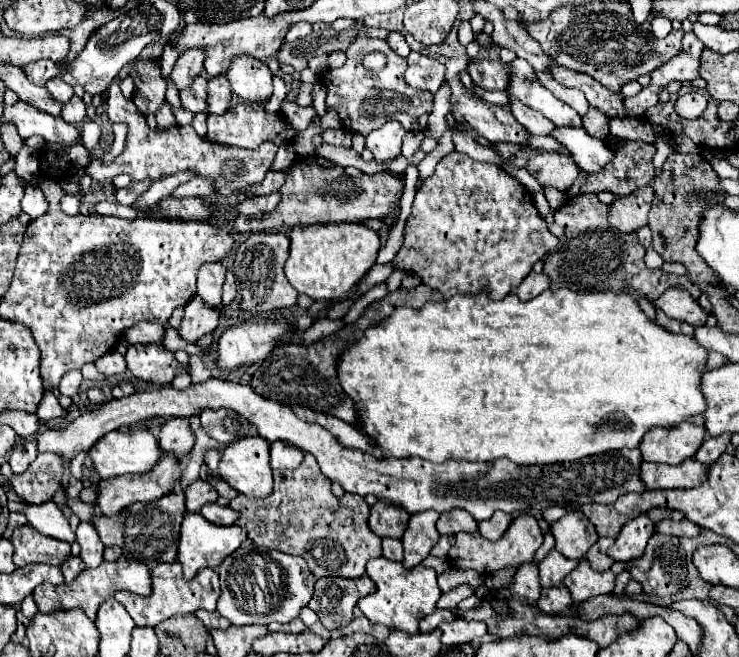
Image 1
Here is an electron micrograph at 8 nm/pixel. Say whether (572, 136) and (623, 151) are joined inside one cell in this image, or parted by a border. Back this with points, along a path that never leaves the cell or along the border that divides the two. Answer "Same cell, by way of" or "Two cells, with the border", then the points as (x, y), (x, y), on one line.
Two cells, with the border (584, 173), (597, 173), (602, 169), (603, 164), (611, 162), (612, 152), (608, 141)

